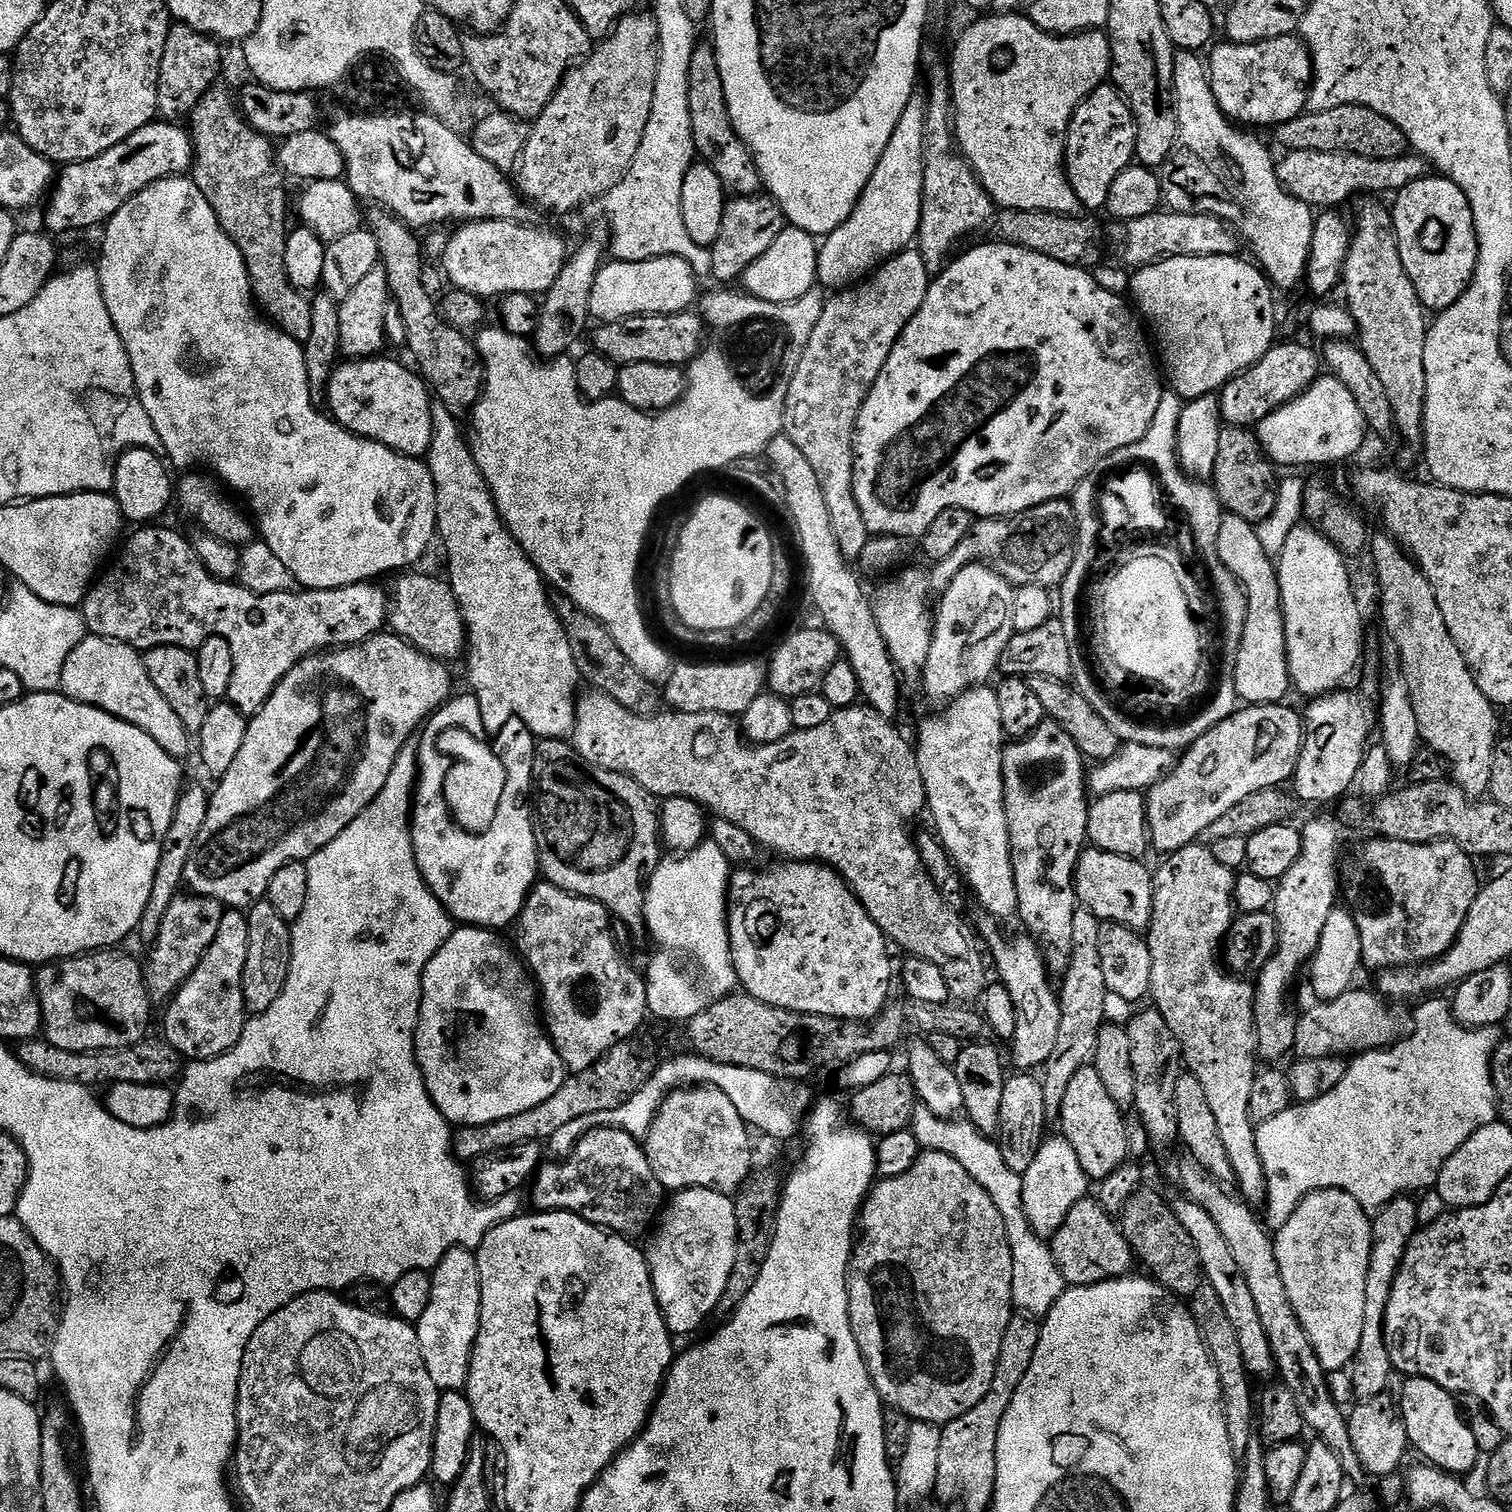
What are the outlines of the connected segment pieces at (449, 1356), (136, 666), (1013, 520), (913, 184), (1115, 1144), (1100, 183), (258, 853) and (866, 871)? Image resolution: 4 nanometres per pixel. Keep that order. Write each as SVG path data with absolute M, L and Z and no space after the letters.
M466 1248L450 1249L431 1273L431 1277L430 1306L426 1306L426 1314L422 1314L422 1318L415 1321L414 1327L418 1334L422 1358L426 1362L426 1370L430 1370L430 1378L434 1378L434 1386L438 1386L441 1392L458 1392L468 1382L468 1363L480 1325L480 1275L475 1251Z
M91 634L85 636L74 654L66 658L66 666L62 666L59 691L79 704L101 708L119 720L138 726L138 730L150 734L150 738L154 738L154 742L158 742L166 754L184 758L188 752L190 733L186 726L182 726L178 714L174 714L170 702L158 694L158 686L150 682L143 655L128 644Z
M1067 499L1051 500L1042 506L1034 506L1030 510L1019 512L1013 516L977 519L973 523L970 534L966 534L966 538L962 538L961 544L947 558L935 561L933 568L936 569L931 569L930 572L933 593L942 594L945 592L950 586L950 582L954 582L956 575L967 564L974 564L981 558L988 558L984 556L992 556L991 567L1006 577L1013 586L1040 584L1043 588L1051 589L1053 586L1063 584L1076 557L1076 515L1071 503Z
M912 95L906 110L902 110L902 118L898 118L898 126L894 134L890 134L890 142L886 142L886 150L882 150L882 158L878 158L878 166L874 166L874 174L870 174L870 182L866 182L850 218L846 218L846 222L842 222L838 230L823 237L816 258L816 279L819 287L832 288L828 290L850 288L875 272L887 260L911 249L919 237L920 211L924 197L924 135L927 105L928 101L923 95Z
M1089 1066L1078 1070L1070 1086L1066 1089L1066 1098L1062 1101L1062 1110L1058 1127L1061 1128L1063 1139L1074 1146L1074 1154L1078 1154L1078 1162L1082 1162L1082 1170L1089 1181L1105 1180L1118 1166L1129 1159L1128 1128L1124 1125L1125 1113L1110 1098L1102 1078L1098 1078L1098 1070Z
M1111 82L1099 84L1074 110L1064 151L1064 170L1068 173L1068 181L1074 194L1078 194L1081 209L1103 209L1110 198L1110 186L1114 186L1114 178L1118 178L1118 174L1122 174L1122 170L1126 170L1128 165L1133 163L1135 155L1136 123L1128 99L1117 90L1115 84Z
M377 634L362 644L349 644L347 648L317 652L298 661L268 695L268 701L250 717L242 750L238 750L238 758L234 758L230 770L219 777L217 784L220 785L211 789L210 810L202 825L202 834L198 834L198 842L194 842L190 862L186 862L184 867L183 883L187 887L189 884L192 887L189 889L195 895L214 898L232 910L244 910L263 901L268 895L270 878L274 878L274 874L278 874L282 866L299 860L307 862L314 853L322 850L322 846L334 842L334 838L338 838L338 834L342 834L342 830L346 830L346 826L350 826L350 822L354 822L354 818L358 818L358 814L362 814L362 810L366 810L366 806L370 806L370 802L374 802L374 798L382 794L382 786L386 786L386 778L394 762L400 757L400 751L409 747L411 740L408 739L412 735L413 739L428 717L448 703L453 695L452 672L448 668L451 667L445 661L437 660L427 652L420 652L414 645L407 644L401 636L395 634Z
M588 690L588 693L581 695L576 701L576 725L573 726L570 735L570 743L576 749L576 753L586 762L598 766L602 770L617 772L623 776L634 778L638 786L645 788L653 798L667 798L670 796L682 796L687 800L694 800L697 804L703 806L709 813L715 814L721 820L734 822L734 826L742 826L746 834L750 834L756 839L757 845L764 846L769 844L776 852L781 852L781 857L789 861L807 860L809 862L819 862L836 869L844 881L847 882L852 893L862 902L862 906L874 918L877 926L884 931L885 936L893 945L905 948L908 956L917 956L926 958L942 970L942 974L948 983L948 990L951 999L956 1002L976 1002L984 995L984 989L990 983L988 977L989 965L986 963L986 956L983 951L972 945L972 940L968 937L968 932L964 929L964 924L960 921L960 916L956 913L957 909L944 900L942 894L935 888L931 876L923 865L922 858L916 849L914 832L908 829L912 820L916 820L928 806L926 798L926 786L922 782L922 770L918 766L915 747L895 728L893 721L889 717L878 714L873 708L867 706L853 706L851 708L837 708L832 713L830 722L823 726L818 726L814 730L793 730L789 736L782 738L778 742L769 744L753 744L749 742L741 728L733 717L717 712L703 712L702 714L686 714L675 710L664 710L653 716L639 716L634 710L628 710L610 698L605 692Z

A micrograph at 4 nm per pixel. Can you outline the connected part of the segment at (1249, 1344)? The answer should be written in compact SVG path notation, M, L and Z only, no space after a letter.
M1187 1198L1173 1199L1171 1201L1172 1213L1186 1226L1186 1234L1194 1238L1194 1246L1200 1255L1200 1267L1203 1279L1211 1286L1218 1298L1222 1298L1222 1307L1226 1309L1226 1318L1234 1326L1238 1334L1238 1346L1242 1346L1242 1362L1246 1362L1246 1370L1249 1377L1277 1375L1274 1354L1270 1350L1270 1338L1266 1338L1266 1330L1262 1327L1262 1321L1258 1319L1258 1305L1254 1303L1254 1297L1250 1294L1250 1285L1246 1282L1246 1274L1238 1268L1238 1262L1234 1262L1234 1254L1226 1238L1222 1238L1214 1218L1202 1210L1193 1200Z

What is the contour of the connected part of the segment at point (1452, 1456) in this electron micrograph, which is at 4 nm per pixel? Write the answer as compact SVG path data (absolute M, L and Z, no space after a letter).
M1413 1376L1403 1381L1404 1389L1398 1392L1402 1418L1406 1422L1406 1434L1408 1435L1409 1445L1416 1448L1425 1456L1427 1463L1431 1467L1439 1468L1440 1471L1449 1474L1464 1474L1476 1464L1476 1459L1482 1456L1478 1442L1474 1442L1474 1434L1470 1430L1467 1419L1462 1415L1460 1417L1460 1408L1456 1405L1457 1397L1448 1392L1442 1386L1430 1382L1425 1376Z

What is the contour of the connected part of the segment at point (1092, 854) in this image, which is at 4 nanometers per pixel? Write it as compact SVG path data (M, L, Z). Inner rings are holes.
M1085 847L1083 854L1078 858L1076 867L1076 899L1083 907L1089 908L1101 922L1109 924L1125 924L1135 932L1147 933L1152 924L1154 914L1154 886L1152 885L1153 873L1148 872L1144 862L1131 860L1122 854L1110 854L1101 848Z

